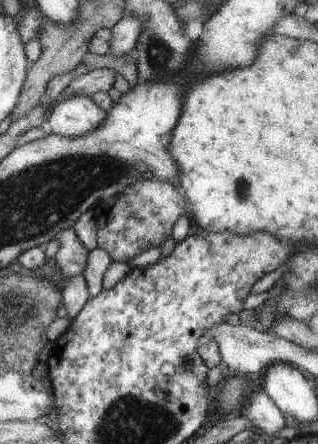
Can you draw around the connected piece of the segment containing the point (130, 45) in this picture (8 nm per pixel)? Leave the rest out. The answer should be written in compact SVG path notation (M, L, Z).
M123 16L111 28L111 38L108 54L123 56L134 52L134 46L139 33L142 31L142 21L138 17Z

